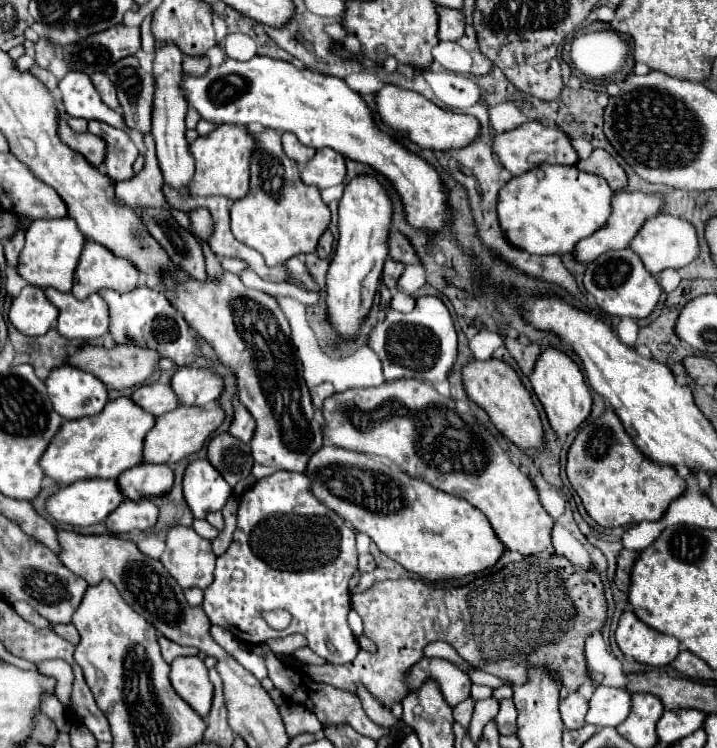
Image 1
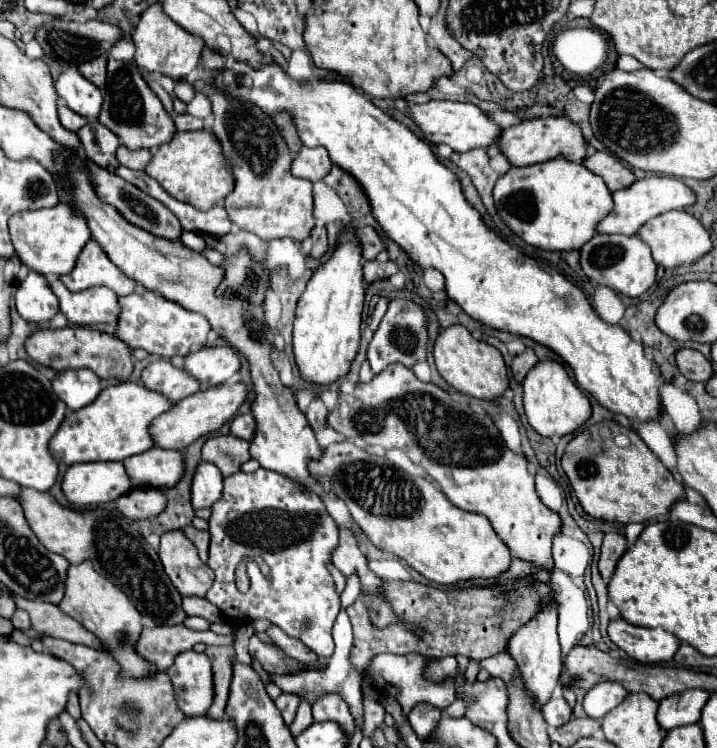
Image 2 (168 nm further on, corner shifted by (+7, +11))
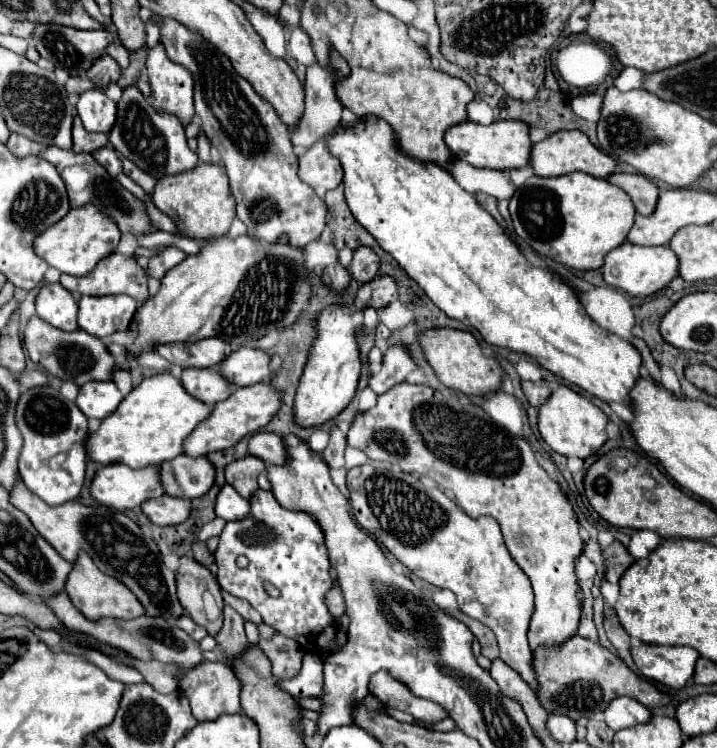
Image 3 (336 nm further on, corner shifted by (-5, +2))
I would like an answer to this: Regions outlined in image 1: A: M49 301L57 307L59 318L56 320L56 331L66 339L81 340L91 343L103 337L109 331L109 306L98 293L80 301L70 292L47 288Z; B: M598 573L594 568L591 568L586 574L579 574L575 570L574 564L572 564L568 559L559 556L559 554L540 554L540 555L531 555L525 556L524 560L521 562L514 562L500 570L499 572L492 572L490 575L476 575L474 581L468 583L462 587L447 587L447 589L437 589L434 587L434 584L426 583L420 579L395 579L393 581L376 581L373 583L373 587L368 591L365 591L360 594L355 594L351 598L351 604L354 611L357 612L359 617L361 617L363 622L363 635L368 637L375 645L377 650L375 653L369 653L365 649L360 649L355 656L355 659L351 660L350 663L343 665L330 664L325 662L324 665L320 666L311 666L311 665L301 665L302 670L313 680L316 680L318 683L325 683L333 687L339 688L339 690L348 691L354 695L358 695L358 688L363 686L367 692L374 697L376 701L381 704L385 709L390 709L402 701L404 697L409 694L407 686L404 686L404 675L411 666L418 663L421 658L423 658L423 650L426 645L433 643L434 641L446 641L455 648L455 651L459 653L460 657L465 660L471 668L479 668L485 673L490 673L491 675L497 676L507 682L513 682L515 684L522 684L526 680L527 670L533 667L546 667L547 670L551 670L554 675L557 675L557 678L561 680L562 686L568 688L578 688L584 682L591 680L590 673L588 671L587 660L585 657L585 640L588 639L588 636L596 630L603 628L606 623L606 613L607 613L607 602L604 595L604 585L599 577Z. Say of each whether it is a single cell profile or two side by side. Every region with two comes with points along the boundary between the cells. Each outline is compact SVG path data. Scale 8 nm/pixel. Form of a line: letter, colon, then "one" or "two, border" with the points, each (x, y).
A: one
B: one

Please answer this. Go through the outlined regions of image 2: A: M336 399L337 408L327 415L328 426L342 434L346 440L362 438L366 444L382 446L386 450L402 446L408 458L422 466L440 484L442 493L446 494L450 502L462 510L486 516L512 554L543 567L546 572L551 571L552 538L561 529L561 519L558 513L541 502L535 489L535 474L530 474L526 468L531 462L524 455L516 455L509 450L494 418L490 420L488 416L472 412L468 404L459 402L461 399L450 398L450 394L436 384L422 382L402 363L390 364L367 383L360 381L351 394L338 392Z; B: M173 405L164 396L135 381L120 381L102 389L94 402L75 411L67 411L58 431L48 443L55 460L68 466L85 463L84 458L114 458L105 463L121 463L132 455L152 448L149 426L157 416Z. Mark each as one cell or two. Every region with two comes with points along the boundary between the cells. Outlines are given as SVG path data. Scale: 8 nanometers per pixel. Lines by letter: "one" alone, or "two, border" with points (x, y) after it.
A: one
B: one

